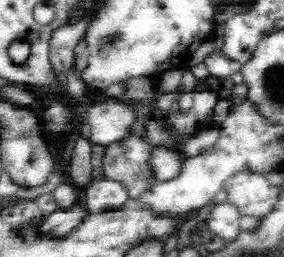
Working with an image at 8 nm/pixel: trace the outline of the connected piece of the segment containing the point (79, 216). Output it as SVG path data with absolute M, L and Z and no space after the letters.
M82 201L68 206L68 208L58 207L43 222L43 231L67 238L77 226L80 226L88 218L88 214Z

